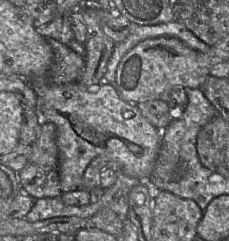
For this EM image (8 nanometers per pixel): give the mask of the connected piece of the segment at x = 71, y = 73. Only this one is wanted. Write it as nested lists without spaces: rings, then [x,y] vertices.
[[[48,38],[47,40],[54,52],[54,60],[47,79],[55,84],[79,82],[86,66],[85,57],[56,39]]]

